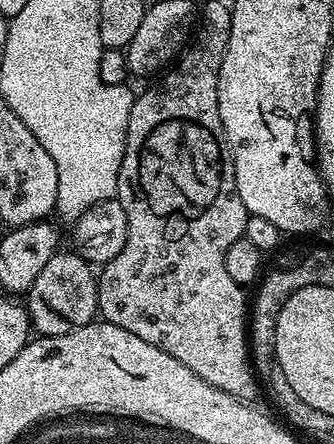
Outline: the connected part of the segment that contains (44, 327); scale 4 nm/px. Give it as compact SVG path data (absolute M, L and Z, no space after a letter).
M61 249L50 261L46 261L42 273L34 277L34 285L28 290L26 306L33 328L40 335L65 335L97 318L97 272L93 264L77 255L75 250Z

